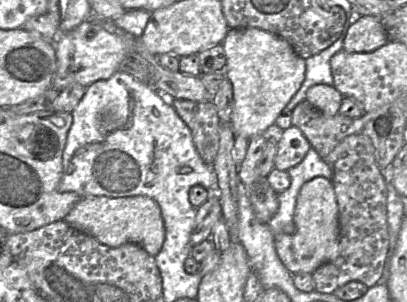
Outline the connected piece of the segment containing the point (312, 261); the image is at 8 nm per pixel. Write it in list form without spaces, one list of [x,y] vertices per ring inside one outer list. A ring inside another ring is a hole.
[[[315,177],[302,185],[296,200],[293,222],[294,233],[274,237],[276,253],[291,274],[313,273],[321,265],[338,257],[339,212],[331,180]]]

